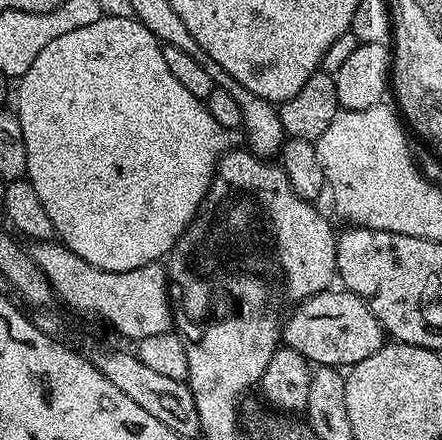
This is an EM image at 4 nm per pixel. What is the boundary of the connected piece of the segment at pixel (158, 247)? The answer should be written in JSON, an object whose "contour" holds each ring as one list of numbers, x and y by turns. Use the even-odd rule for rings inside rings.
{"contour":[[101,17,97,24,85,24,85,28,77,28,73,32,65,32,65,36,57,36,41,52,37,52,37,60,29,64,29,72,18,79,19,107,17,113,21,132,25,136,25,152,27,153,27,181,33,184,37,196,45,212,49,212,49,220,53,220,58,241,69,247,81,260,109,272,129,272,133,268,150,266,158,263,159,258,170,255,175,249,175,242,187,230,188,224,199,213,199,205,205,200,209,184,215,175,220,158,232,145,232,135,208,112,206,105,193,96,193,92,181,88,181,84,163,66,163,51,157,48,157,39,147,32,144,26,134,18]]}

